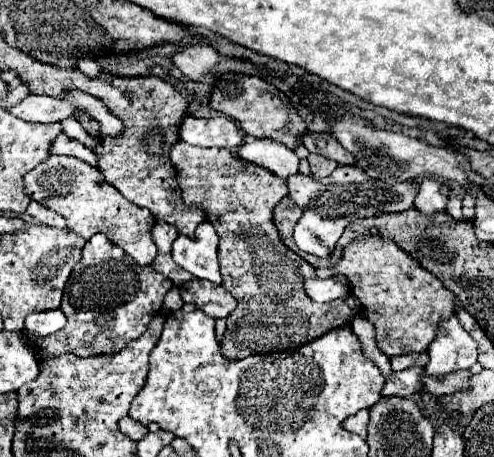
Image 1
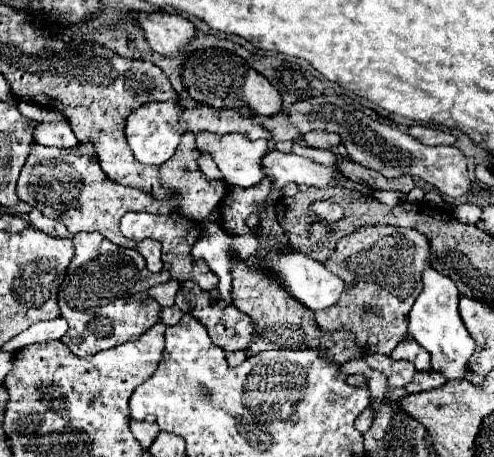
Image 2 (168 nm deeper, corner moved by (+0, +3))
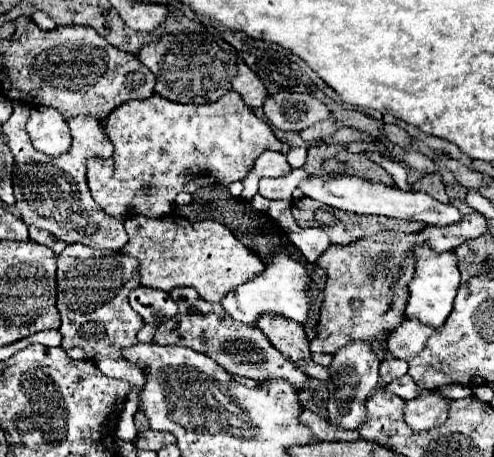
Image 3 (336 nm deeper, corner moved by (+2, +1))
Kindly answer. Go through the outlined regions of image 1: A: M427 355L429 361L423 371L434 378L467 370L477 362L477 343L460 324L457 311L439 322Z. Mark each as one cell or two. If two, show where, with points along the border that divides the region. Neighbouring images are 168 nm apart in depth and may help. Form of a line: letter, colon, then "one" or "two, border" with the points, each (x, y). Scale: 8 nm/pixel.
A: one

